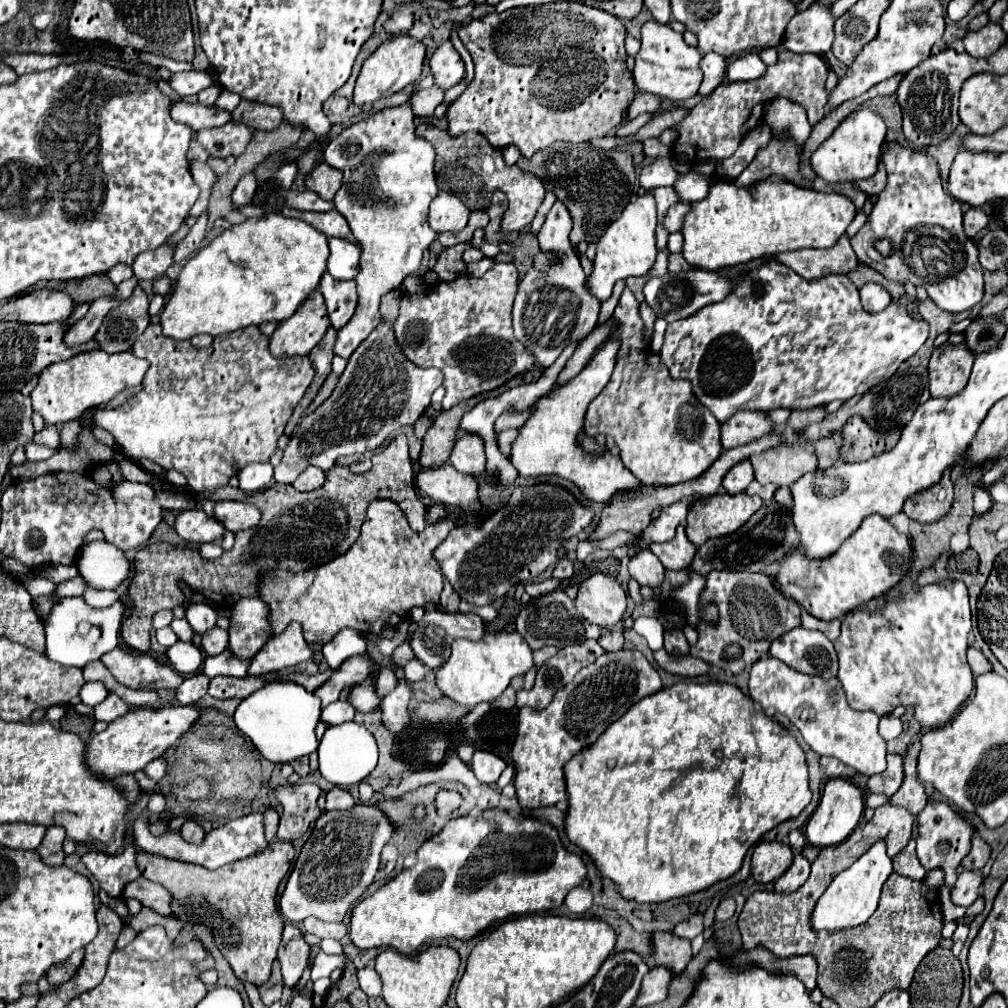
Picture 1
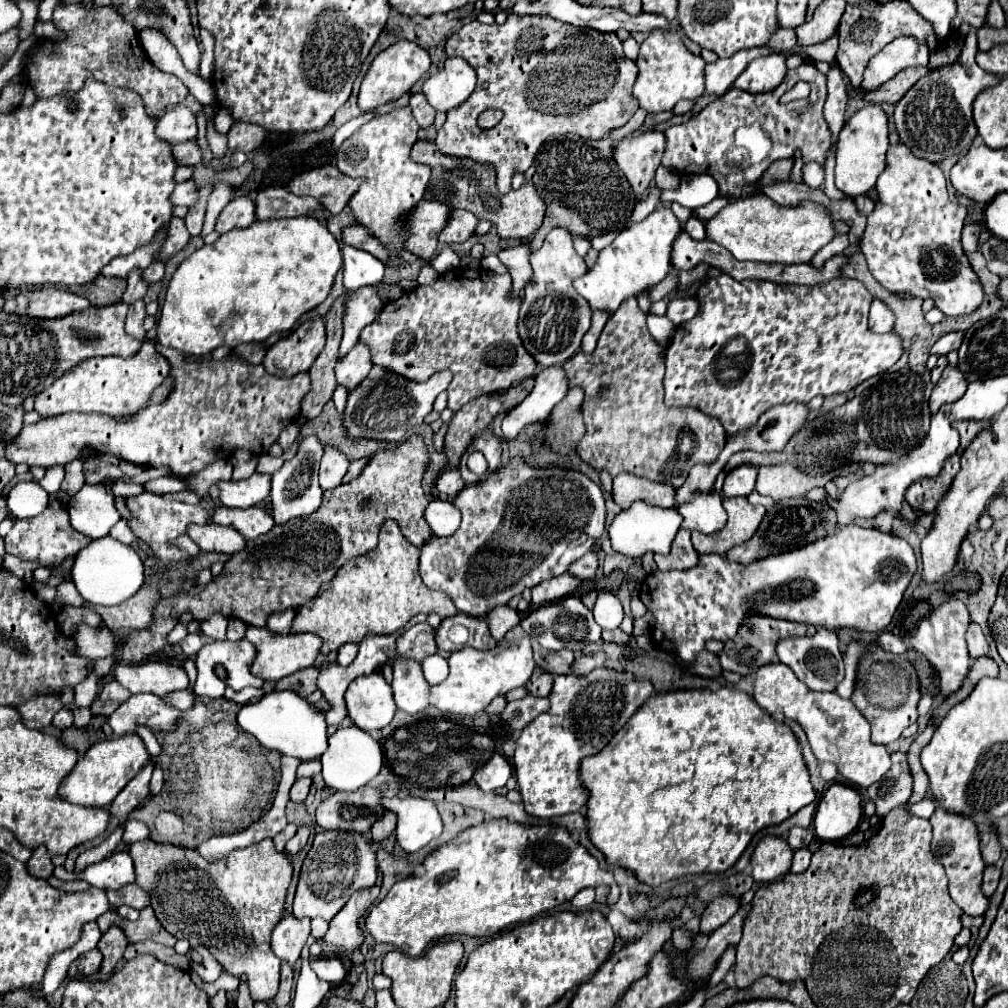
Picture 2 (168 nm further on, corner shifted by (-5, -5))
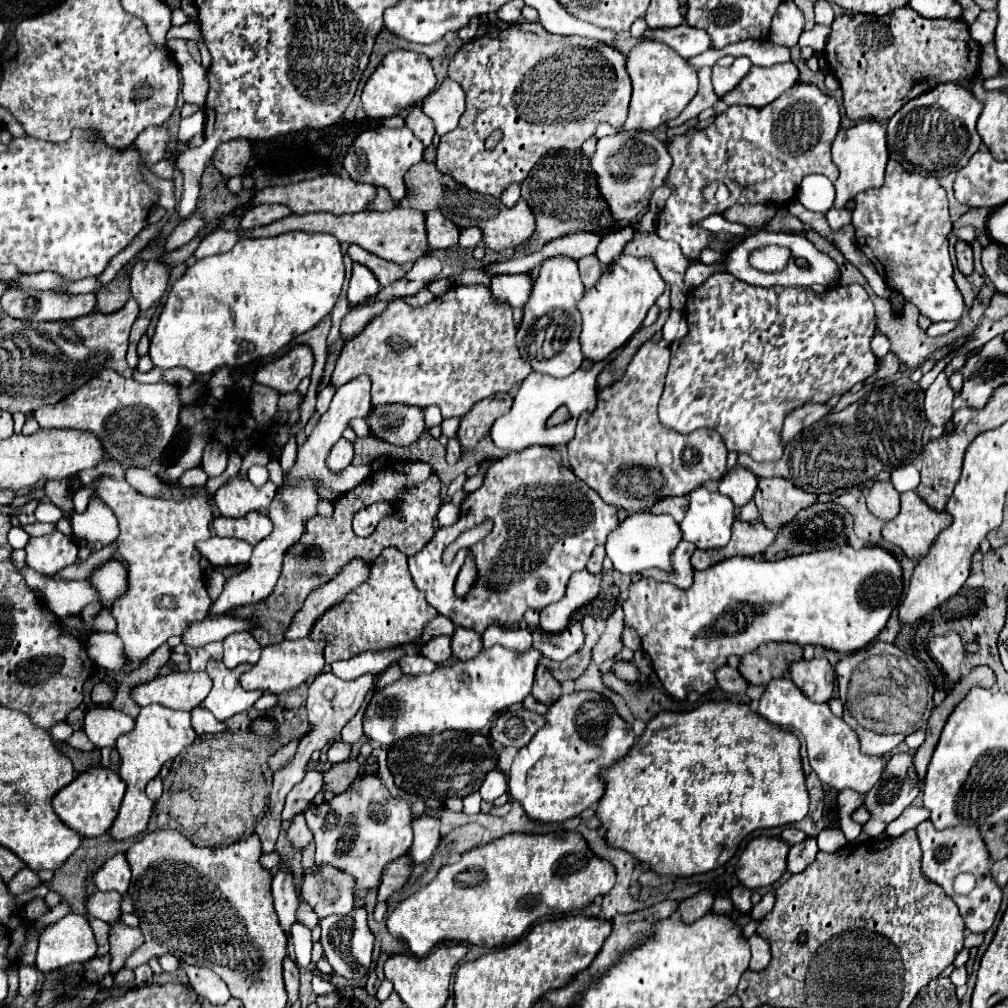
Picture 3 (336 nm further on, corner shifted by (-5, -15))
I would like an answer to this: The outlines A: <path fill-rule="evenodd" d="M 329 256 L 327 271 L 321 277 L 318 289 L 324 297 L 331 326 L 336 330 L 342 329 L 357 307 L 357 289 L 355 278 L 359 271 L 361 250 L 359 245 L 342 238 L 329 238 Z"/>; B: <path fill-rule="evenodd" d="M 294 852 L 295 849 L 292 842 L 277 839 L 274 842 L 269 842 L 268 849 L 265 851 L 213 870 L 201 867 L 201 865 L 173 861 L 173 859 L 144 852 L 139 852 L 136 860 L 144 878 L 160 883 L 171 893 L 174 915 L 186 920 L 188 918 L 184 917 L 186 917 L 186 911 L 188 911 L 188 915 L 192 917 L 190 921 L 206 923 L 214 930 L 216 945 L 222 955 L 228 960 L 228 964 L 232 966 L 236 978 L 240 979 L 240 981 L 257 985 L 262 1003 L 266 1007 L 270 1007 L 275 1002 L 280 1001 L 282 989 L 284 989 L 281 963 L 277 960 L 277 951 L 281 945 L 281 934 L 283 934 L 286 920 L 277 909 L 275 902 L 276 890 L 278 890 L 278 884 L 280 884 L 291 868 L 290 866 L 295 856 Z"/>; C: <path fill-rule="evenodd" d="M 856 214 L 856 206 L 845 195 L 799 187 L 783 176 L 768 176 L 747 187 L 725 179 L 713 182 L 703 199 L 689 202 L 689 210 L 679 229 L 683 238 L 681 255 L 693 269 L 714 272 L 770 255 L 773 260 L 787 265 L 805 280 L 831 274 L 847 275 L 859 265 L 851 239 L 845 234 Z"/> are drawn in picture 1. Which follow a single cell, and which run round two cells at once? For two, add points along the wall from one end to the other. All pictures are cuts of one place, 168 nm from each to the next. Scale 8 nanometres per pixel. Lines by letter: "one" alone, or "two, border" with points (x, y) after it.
A: two, border (327, 269), (339, 280), (354, 280)
B: two, border (276, 959), (272, 963), (268, 979), (257, 986)
C: two, border (844, 233), (830, 247), (797, 248), (794, 251), (778, 252), (772, 257)

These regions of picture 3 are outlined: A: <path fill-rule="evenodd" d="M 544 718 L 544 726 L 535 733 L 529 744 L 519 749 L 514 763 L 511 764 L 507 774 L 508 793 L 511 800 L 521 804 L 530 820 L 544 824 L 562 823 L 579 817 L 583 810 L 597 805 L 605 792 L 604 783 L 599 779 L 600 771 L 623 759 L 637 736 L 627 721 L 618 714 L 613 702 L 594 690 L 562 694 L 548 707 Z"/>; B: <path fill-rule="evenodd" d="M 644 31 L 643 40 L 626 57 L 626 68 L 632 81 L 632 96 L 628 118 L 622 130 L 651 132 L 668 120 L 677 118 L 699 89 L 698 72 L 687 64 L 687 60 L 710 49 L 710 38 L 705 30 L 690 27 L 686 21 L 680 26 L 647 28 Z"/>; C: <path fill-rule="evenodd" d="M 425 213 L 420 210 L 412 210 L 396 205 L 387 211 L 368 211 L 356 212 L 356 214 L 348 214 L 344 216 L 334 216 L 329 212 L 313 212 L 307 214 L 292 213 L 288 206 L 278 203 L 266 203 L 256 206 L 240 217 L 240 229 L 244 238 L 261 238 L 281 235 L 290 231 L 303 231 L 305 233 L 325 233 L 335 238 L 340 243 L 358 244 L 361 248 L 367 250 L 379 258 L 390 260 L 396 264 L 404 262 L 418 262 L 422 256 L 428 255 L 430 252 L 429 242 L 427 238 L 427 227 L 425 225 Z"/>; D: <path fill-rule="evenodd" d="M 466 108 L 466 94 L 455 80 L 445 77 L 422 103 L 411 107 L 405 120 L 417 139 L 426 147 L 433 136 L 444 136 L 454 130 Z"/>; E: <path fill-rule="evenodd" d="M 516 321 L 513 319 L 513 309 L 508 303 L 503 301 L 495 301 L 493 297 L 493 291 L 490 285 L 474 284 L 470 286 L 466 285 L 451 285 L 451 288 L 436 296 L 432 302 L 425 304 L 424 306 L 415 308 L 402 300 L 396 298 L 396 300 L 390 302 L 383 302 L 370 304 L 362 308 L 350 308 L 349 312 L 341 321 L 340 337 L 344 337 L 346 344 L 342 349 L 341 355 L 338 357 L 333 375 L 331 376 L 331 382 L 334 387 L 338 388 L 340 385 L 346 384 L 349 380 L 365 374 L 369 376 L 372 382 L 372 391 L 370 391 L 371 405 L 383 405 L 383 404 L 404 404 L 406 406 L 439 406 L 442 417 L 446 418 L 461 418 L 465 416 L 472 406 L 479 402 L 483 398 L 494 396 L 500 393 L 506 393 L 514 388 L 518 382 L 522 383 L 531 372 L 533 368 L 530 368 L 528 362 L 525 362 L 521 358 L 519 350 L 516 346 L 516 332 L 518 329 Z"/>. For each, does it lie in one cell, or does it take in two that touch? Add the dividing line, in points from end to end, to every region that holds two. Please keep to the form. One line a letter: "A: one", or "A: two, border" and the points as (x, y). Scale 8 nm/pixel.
A: one
B: two, border (643, 39), (666, 43), (686, 61)
C: two, border (292, 213), (266, 226), (242, 231)
D: two, border (419, 104), (422, 111), (433, 122), (436, 133)
E: two, border (388, 302), (381, 313), (356, 335), (346, 340)

